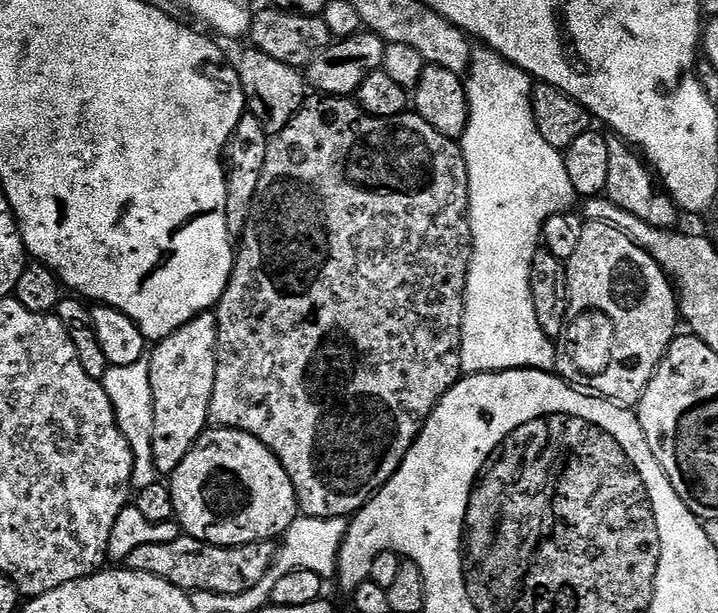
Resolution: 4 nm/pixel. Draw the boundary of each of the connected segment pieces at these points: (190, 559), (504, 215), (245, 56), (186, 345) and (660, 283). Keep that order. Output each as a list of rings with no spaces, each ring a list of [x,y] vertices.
[[[182,534],[174,542],[138,546],[138,550],[129,554],[126,564],[134,572],[149,572],[158,578],[166,578],[166,582],[189,594],[217,592],[219,596],[233,596],[258,586],[258,582],[266,578],[276,550],[277,545],[272,542],[243,544],[240,548],[223,548]]]
[[[480,46],[472,53],[471,71],[488,72],[488,92],[480,84],[467,85],[468,90],[468,125],[462,139],[459,141],[460,149],[464,151],[464,161],[468,171],[468,191],[496,192],[496,209],[488,208],[484,200],[475,201],[474,206],[468,209],[468,223],[472,225],[472,261],[468,267],[468,281],[464,287],[464,321],[462,322],[462,346],[460,347],[460,370],[464,374],[477,372],[509,372],[515,368],[533,368],[539,372],[552,372],[556,366],[556,344],[546,334],[542,334],[542,326],[538,326],[538,314],[534,314],[534,298],[530,294],[530,266],[534,262],[534,254],[541,247],[540,231],[551,216],[562,216],[573,211],[572,207],[578,204],[578,197],[574,185],[570,182],[570,174],[566,174],[566,162],[564,153],[559,148],[550,146],[542,134],[538,134],[538,126],[527,107],[520,108],[520,96],[527,97],[534,81],[528,73],[518,66],[514,66],[509,60],[504,60],[496,52],[487,46]]]
[[[249,47],[247,51],[242,53],[240,61],[235,61],[234,64],[242,82],[244,102],[247,111],[252,112],[258,122],[262,122],[269,137],[274,137],[290,123],[294,114],[298,114],[298,110],[303,106],[306,99],[306,80],[301,69],[286,66],[286,62],[278,62],[278,58],[270,58],[270,54],[262,54],[257,48]]]
[[[215,311],[200,312],[186,326],[159,341],[147,357],[150,366],[150,394],[154,402],[154,466],[161,477],[171,477],[194,442],[209,427],[210,398],[218,370],[216,347],[218,326]]]
[[[585,221],[580,228],[574,258],[566,263],[568,292],[576,292],[576,304],[600,304],[600,308],[604,308],[604,312],[608,312],[608,316],[616,320],[616,356],[612,356],[612,368],[608,368],[608,372],[604,372],[604,376],[596,380],[596,394],[625,406],[639,405],[650,378],[656,373],[656,367],[678,335],[676,289],[649,252],[642,250],[631,238],[608,223]]]

